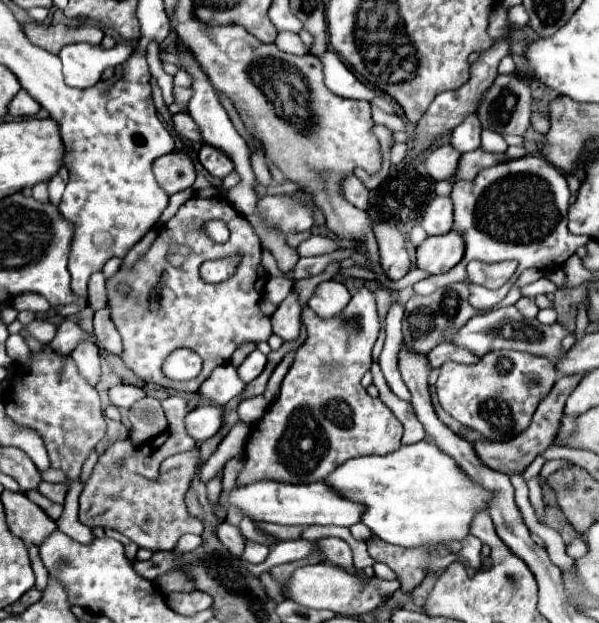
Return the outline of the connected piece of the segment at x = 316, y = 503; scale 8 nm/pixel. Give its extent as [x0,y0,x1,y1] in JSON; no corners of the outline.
[220,481,364,527]

